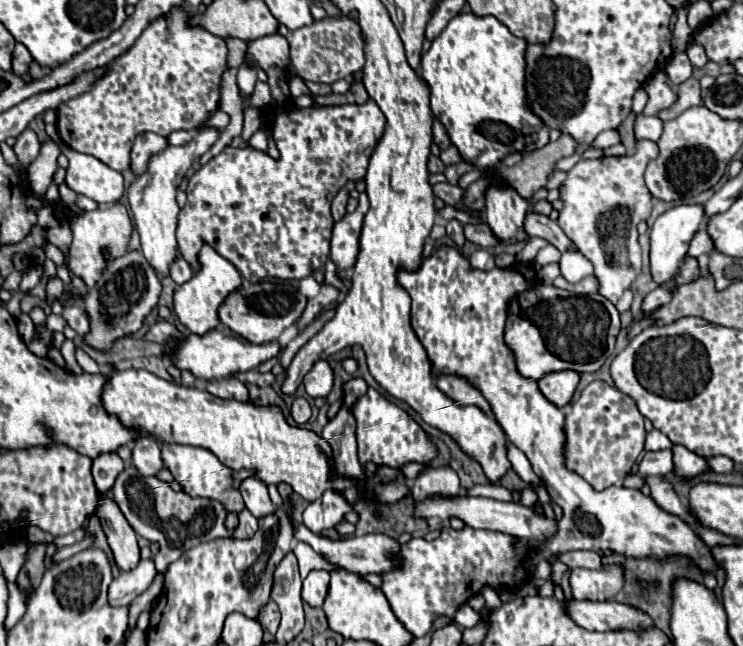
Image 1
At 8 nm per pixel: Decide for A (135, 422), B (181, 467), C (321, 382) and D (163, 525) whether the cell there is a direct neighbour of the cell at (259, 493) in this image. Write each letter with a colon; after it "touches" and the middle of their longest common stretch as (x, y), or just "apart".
A: touches (261, 480)
B: touches (242, 497)
C: apart
D: touches (251, 513)

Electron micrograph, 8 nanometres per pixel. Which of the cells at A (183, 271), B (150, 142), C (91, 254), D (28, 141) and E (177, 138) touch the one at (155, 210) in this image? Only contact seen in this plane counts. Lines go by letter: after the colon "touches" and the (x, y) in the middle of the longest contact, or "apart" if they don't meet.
A: touches (172, 262)
B: touches (149, 159)
C: touches (131, 219)
D: apart
E: touches (184, 144)

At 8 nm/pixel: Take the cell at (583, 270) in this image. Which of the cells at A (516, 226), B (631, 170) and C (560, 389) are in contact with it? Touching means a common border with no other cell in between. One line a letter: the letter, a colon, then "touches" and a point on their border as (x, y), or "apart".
A: apart
B: touches (588, 260)
C: apart

